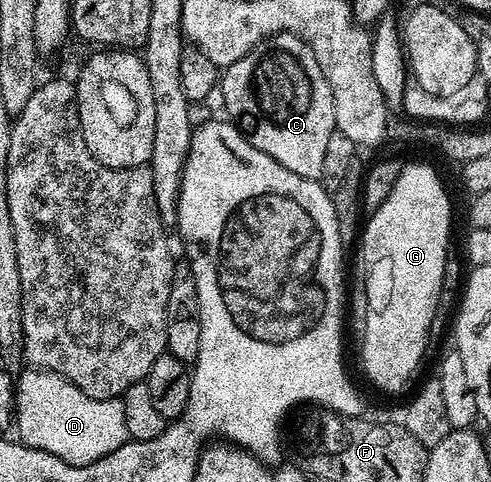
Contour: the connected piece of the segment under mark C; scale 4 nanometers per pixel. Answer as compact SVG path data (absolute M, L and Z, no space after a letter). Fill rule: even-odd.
M290 32L270 36L230 68L224 69L219 85L223 90L224 111L228 119L240 128L255 150L263 150L263 154L275 158L275 162L303 178L317 180L320 177L327 138L331 138L337 127L335 102L331 98L331 86L327 86L327 78L323 78L323 70L319 70L319 62L315 62L315 54L311 54L311 46L307 46L307 42Z

